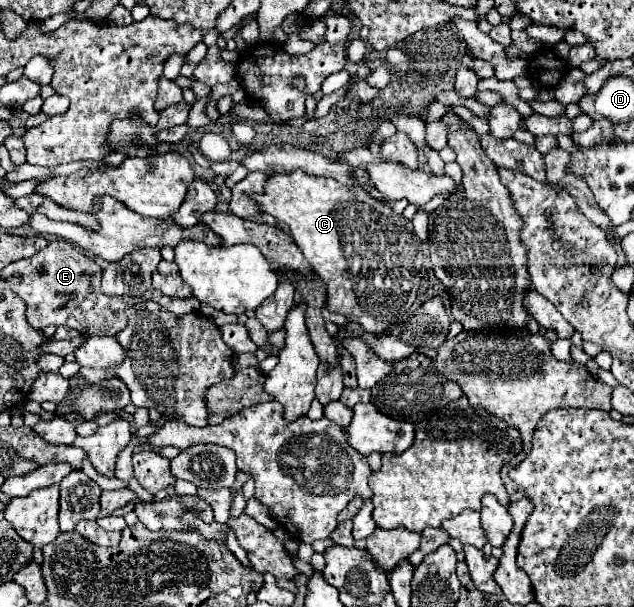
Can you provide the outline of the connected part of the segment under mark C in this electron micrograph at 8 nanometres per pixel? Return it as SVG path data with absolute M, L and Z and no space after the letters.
M304 170L270 174L263 193L251 197L266 214L288 224L296 246L328 286L330 312L342 314L376 334L392 330L408 318L408 310L424 284L424 270L432 270L428 244L414 234L408 218L376 202L362 186L342 186L334 178L322 176L312 178Z

